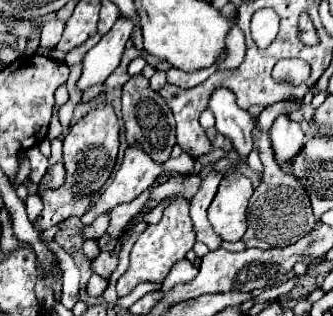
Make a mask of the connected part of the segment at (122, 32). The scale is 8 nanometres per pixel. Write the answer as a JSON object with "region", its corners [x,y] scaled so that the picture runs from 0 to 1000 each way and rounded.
{"region":[[[351,63],[351,76],[297,127],[291,146],[279,146],[255,184],[249,184],[249,228],[231,253],[231,285],[255,291],[273,272],[309,266],[327,234],[357,209],[375,139],[393,114],[387,76],[375,63]]]}

